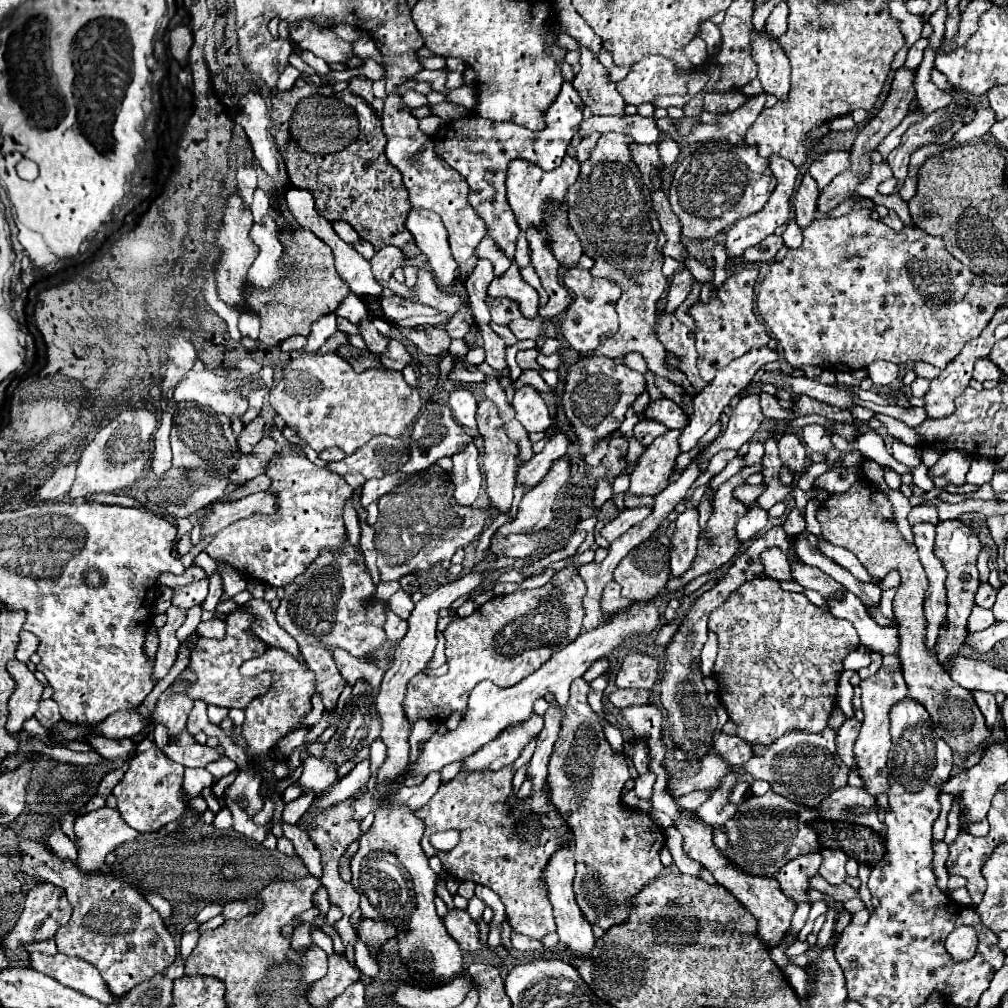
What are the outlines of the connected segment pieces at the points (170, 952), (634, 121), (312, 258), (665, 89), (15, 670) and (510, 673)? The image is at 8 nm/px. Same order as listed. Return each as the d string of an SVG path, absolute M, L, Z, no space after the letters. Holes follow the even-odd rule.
M24 841L20 843L22 851L22 871L40 877L42 881L62 887L72 903L72 919L60 927L54 935L56 947L64 955L80 957L92 963L108 989L114 995L128 993L134 985L148 981L150 977L162 973L176 959L176 943L172 933L166 929L164 919L152 905L140 897L138 891L120 883L110 875L84 875L76 863L60 861L48 845ZM80 905L92 905L80 913ZM138 905L146 905L138 907ZM126 923L130 923L126 927Z
M624 115L624 117L590 117L582 121L580 125L580 137L588 137L590 133L624 133L630 135L636 143L660 143L660 129L656 125L654 117L642 117L642 115Z
M296 229L294 235L288 231L280 231L280 241L286 249L284 261L290 261L294 265L290 277L266 291L248 285L244 289L244 309L260 315L262 327L258 339L270 347L278 345L290 335L308 335L312 323L318 317L336 311L336 307L350 293L346 281L336 273L332 249L314 233L310 233L310 229Z
M646 55L638 61L632 71L618 83L618 91L626 103L640 105L652 103L658 95L688 95L688 77L694 71L690 67L684 75L678 69L678 63L662 55Z
M10 661L8 665L10 675L16 681L16 691L12 693L10 701L8 701L8 721L6 721L6 731L18 739L24 741L28 739L28 733L24 731L24 723L34 717L40 699L42 699L42 691L44 691L44 683L40 683L34 673L20 661Z
M570 563L568 567L560 569L544 587L530 589L530 591L516 591L510 595L498 595L480 605L470 617L458 617L454 619L446 631L446 661L450 665L446 675L430 677L424 673L418 673L418 677L408 681L408 691L404 697L404 711L406 715L416 721L418 717L426 719L440 719L444 721L452 711L464 713L466 711L466 699L476 683L490 679L498 687L512 687L520 683L524 677L540 669L558 649L564 649L574 637L582 631L582 617L584 617L584 605L582 599L586 595L586 585L578 573L578 565Z

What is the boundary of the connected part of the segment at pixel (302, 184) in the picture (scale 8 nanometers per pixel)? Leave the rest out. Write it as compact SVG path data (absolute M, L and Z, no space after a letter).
M300 77L290 91L276 93L272 97L270 133L274 135L278 151L286 161L286 171L292 185L312 193L316 209L318 213L322 213L322 217L328 217L330 221L350 223L364 241L374 245L376 251L386 245L394 245L408 259L418 257L422 251L416 247L414 237L406 229L406 217L410 213L408 193L402 183L400 171L386 161L386 137L382 133L380 123L375 127L377 117L373 109L363 102L356 107L360 127L358 137L354 137L350 145L344 145L334 153L306 153L306 149L302 149L302 145L298 145L298 141L290 137L290 109L294 113L294 109L298 109L298 101L302 101L302 97L310 97L310 93L320 93L320 89Z

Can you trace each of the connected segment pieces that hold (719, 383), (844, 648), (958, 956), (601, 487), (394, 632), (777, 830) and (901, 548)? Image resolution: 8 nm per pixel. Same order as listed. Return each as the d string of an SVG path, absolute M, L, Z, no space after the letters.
M764 345L764 347L758 347L758 349L750 349L750 351L744 353L742 357L738 357L738 359L730 361L728 365L724 365L724 367L716 373L714 381L708 383L708 387L706 387L704 391L700 391L698 395L694 395L694 417L690 417L688 425L686 425L684 431L682 431L682 437L678 439L680 449L682 449L682 451L692 449L692 447L698 443L698 439L720 419L720 413L722 413L724 407L730 403L730 399L732 399L734 395L742 393L742 389L752 381L752 377L756 375L756 371L758 371L762 365L766 365L766 363L770 363L770 361L776 361L778 357L780 357L780 353L778 353L776 349L770 349L768 345Z
M758 577L740 585L722 607L710 613L708 629L718 635L718 659L714 677L718 679L718 695L732 721L738 723L738 737L770 745L788 731L820 733L826 727L828 713L836 701L842 659L852 653L860 641L850 621L838 619L816 605L802 593L788 593L778 581Z
M972 925L956 927L950 933L950 937L946 937L946 951L950 953L950 959L954 963L974 957L976 945L978 945L978 933Z
M602 477L598 479L598 485L594 489L594 499L596 499L596 505L602 505L606 499L612 497L612 481L608 481L608 477Z
M388 611L388 613L386 613L386 625L384 625L384 629L386 629L388 639L390 639L392 643L398 643L398 641L404 637L408 625L406 625L406 621L402 621L398 615L394 615L392 611Z
M768 791L762 797L750 797L738 805L738 815L724 825L732 849L726 849L726 857L742 867L746 873L754 875L776 875L776 871L790 859L818 851L818 835L806 825L806 821L816 819L818 815L804 805L790 803L786 797Z
M870 481L854 483L854 487L850 487L846 493L834 493L826 501L822 501L816 511L816 519L822 525L824 539L828 539L832 545L840 545L852 551L874 579L884 579L890 569L900 571L902 583L900 589L896 591L894 615L898 619L898 631L900 631L898 657L908 685L908 697L920 701L926 707L926 711L934 721L938 737L942 737L952 751L958 751L964 757L978 749L988 751L990 729L986 727L986 721L978 711L972 691L954 683L948 677L948 673L934 661L932 651L928 651L924 645L926 621L922 619L922 597L926 591L926 575L918 561L916 547L906 543L900 535L892 515L892 505L886 499L886 495L878 491Z

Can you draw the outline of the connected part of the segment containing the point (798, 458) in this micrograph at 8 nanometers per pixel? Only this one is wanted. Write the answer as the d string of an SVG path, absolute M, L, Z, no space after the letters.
M784 433L778 441L778 449L780 449L780 459L784 467L788 467L794 475L804 473L808 455L806 455L804 443L794 433Z

